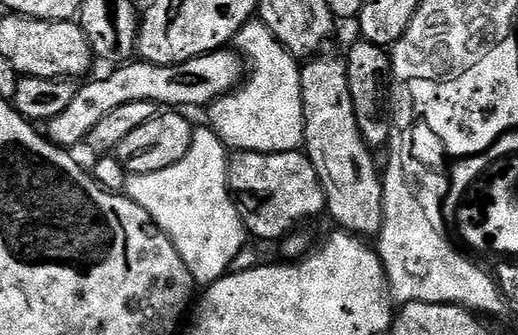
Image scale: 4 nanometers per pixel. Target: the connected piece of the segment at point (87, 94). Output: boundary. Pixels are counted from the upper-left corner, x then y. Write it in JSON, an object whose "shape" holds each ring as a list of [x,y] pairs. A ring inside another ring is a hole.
{"shape":[[[221,49],[173,67],[129,61],[109,71],[112,72],[105,79],[85,82],[85,87],[81,86],[77,90],[70,106],[46,124],[46,134],[53,143],[65,149],[76,149],[79,143],[83,144],[87,140],[90,129],[94,129],[94,125],[98,125],[98,121],[102,121],[106,113],[114,113],[114,109],[130,105],[130,101],[150,101],[164,109],[203,108],[211,105],[240,86],[246,67],[235,50]]]}

